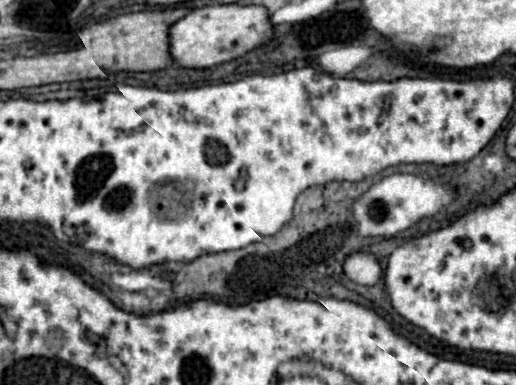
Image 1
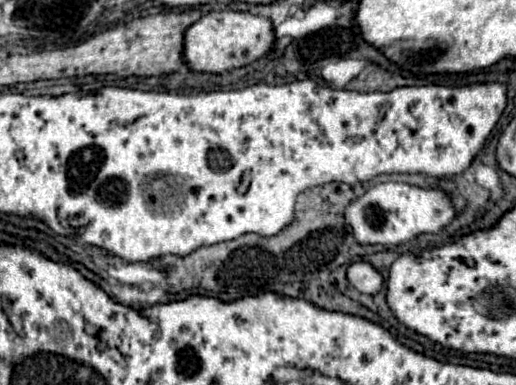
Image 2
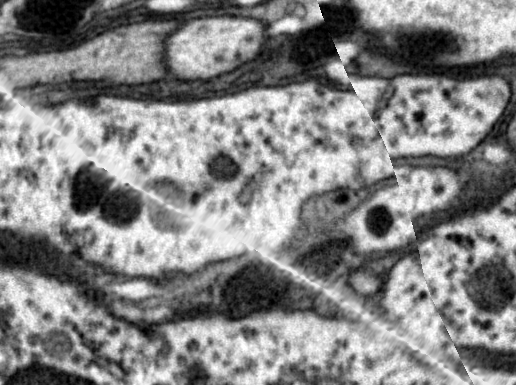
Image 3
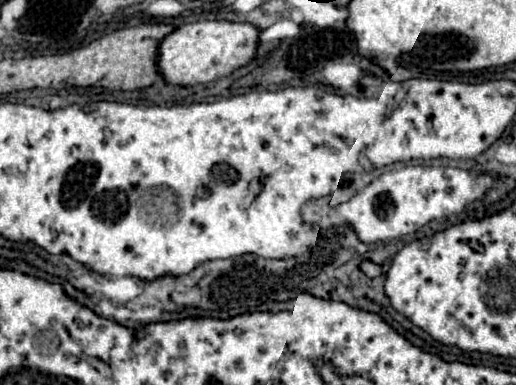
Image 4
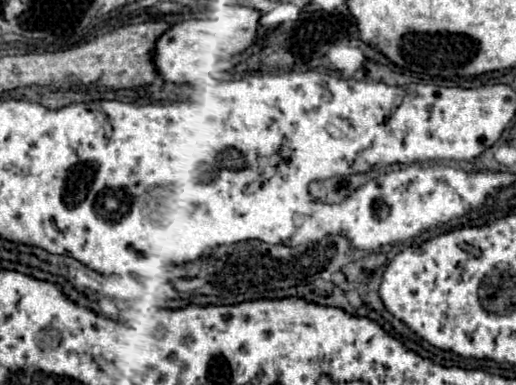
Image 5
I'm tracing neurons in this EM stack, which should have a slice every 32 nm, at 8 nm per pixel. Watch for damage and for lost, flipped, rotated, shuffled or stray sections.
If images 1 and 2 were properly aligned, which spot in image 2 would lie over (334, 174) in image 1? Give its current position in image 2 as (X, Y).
(333, 177)

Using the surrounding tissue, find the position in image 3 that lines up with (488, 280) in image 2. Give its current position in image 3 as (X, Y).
(483, 259)

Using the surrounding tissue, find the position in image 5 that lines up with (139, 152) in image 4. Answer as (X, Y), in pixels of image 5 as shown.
(142, 149)

